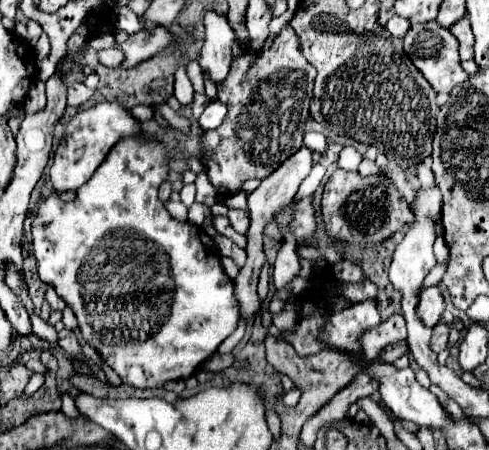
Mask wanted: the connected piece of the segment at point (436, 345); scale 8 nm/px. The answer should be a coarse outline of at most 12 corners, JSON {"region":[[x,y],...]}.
{"region":[[439,321],[433,327],[431,349],[447,349],[449,327]]}

